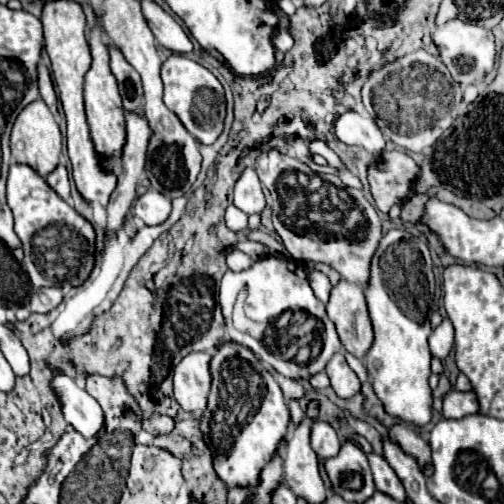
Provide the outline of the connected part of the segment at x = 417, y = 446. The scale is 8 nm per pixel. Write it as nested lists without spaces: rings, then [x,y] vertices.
[[[395,424],[389,428],[388,434],[392,440],[400,444],[400,448],[406,454],[416,459],[424,476],[430,476],[434,472],[431,462],[431,448],[422,440],[419,433],[414,429],[406,428],[404,424]]]

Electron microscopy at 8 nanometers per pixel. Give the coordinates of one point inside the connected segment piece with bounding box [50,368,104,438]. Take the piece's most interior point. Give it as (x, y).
(79, 408)

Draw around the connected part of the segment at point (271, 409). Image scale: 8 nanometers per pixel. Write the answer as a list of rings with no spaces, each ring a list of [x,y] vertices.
[[[236,342],[220,346],[210,362],[210,370],[212,390],[208,408],[200,418],[200,428],[206,436],[206,444],[210,444],[214,452],[214,470],[228,488],[258,484],[262,464],[270,462],[270,456],[274,456],[278,448],[278,440],[288,432],[290,414],[282,390],[272,374],[258,364],[258,358]]]

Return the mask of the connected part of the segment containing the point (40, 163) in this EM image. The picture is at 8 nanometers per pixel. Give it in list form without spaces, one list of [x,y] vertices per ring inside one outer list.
[[[34,100],[18,114],[12,128],[12,136],[10,136],[10,148],[12,148],[14,162],[28,164],[42,178],[46,178],[58,166],[60,150],[62,150],[62,136],[52,112],[46,108],[46,104],[42,104],[42,100]]]

